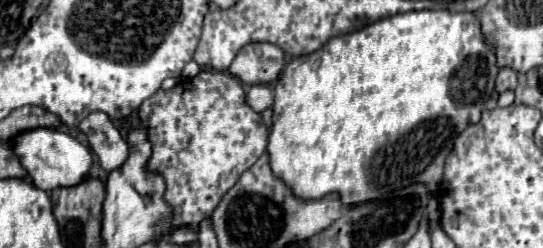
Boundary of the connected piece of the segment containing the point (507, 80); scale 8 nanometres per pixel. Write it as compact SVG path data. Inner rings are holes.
M502 68L496 76L496 90L504 92L504 90L514 90L516 88L516 72L512 68Z

